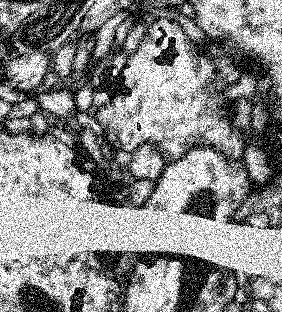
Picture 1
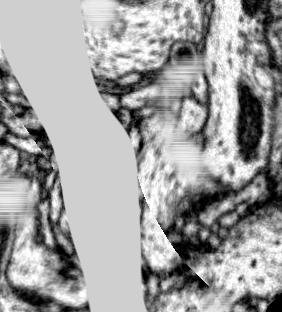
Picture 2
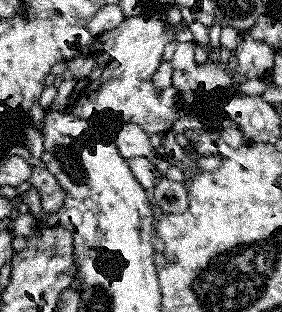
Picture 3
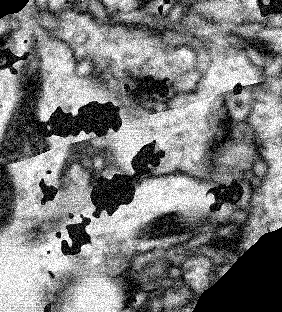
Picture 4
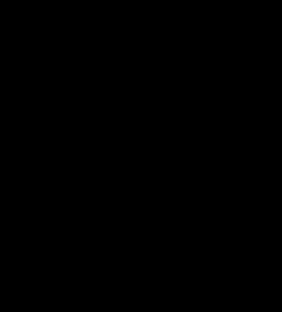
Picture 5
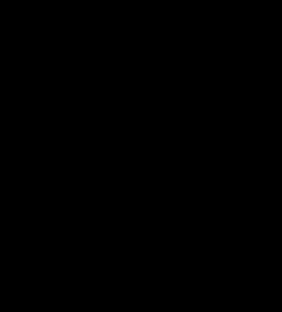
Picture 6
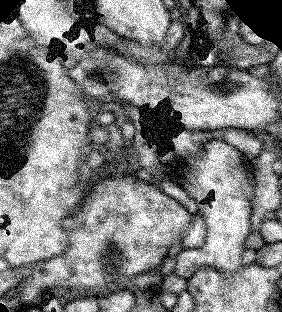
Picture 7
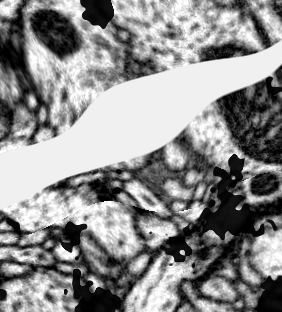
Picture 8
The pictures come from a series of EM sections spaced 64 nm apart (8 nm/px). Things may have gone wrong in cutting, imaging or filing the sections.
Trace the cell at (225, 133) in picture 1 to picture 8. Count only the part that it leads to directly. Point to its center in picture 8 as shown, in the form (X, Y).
(51, 214)

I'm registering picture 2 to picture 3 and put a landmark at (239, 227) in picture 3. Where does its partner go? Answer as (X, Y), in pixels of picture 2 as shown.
(129, 25)

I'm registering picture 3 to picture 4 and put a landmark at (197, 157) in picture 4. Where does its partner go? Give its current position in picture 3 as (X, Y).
(100, 101)

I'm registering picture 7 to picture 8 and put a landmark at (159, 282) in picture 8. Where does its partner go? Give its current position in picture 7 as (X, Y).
(229, 104)

